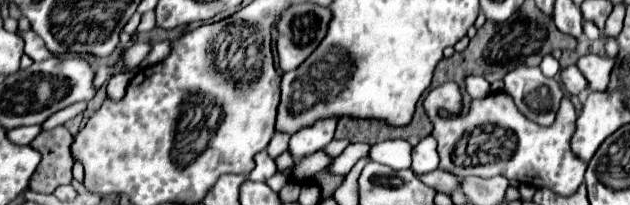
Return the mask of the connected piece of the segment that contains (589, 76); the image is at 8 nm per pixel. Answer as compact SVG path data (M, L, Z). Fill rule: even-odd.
M582 55L576 61L576 67L586 77L590 91L606 91L610 81L610 71L614 67L614 61L600 55Z

